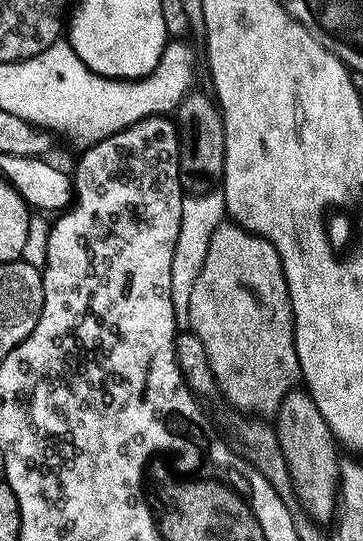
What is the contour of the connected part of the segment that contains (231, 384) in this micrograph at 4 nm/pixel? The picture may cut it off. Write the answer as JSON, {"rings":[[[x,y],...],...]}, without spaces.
{"rings":[[[224,223],[212,235],[208,247],[208,254],[205,256],[205,265],[200,268],[200,277],[197,279],[196,287],[193,289],[192,307],[189,309],[191,316],[190,332],[198,335],[201,343],[205,345],[205,355],[209,359],[209,367],[215,376],[215,382],[219,388],[220,394],[228,406],[238,409],[244,415],[250,415],[255,419],[271,419],[279,412],[285,397],[297,389],[301,381],[299,371],[299,360],[297,359],[297,347],[295,346],[295,316],[291,310],[291,296],[289,287],[285,279],[285,271],[277,251],[263,237],[255,237],[251,233],[246,233],[234,223]]]}

